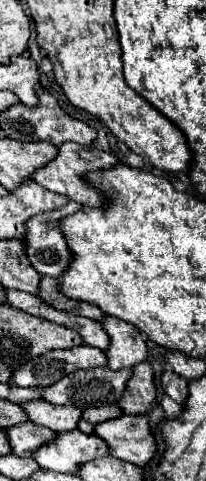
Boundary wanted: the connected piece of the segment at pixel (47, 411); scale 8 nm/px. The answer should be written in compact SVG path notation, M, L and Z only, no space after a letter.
M29 400L21 404L21 408L27 412L29 420L35 424L47 426L53 432L69 432L77 428L77 422L81 418L81 410L75 406L55 406L45 400Z

